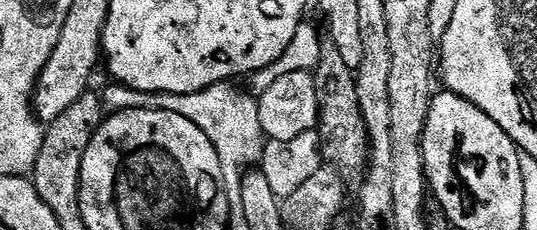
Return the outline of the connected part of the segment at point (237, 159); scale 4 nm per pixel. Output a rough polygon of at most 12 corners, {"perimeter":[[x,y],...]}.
{"perimeter":[[109,84],[103,108],[190,119],[221,170],[248,161],[244,101],[231,84],[143,93]]}

